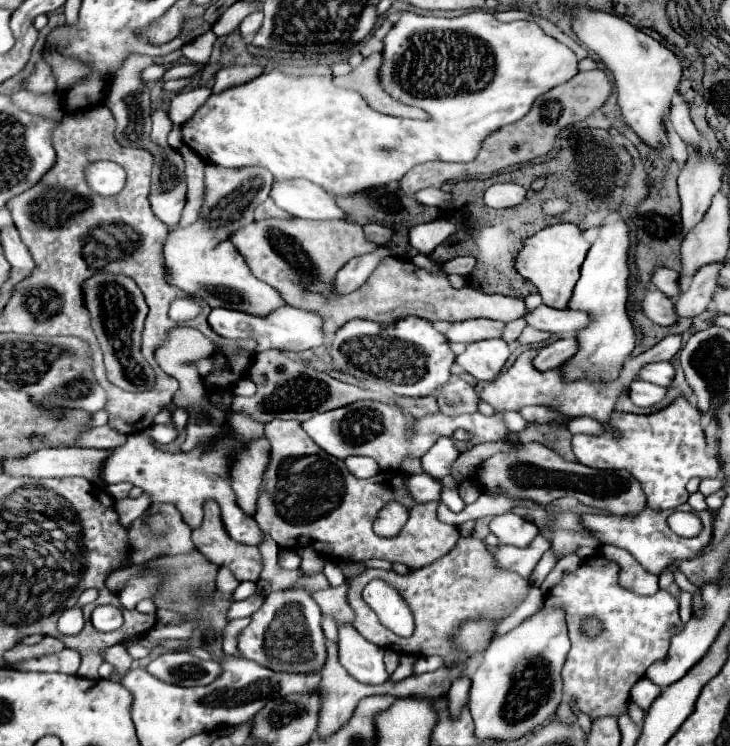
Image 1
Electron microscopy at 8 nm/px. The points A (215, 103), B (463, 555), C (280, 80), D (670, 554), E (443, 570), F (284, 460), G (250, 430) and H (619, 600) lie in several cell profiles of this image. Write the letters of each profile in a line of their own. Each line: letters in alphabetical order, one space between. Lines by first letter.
A C
B E
D
F
G
H

